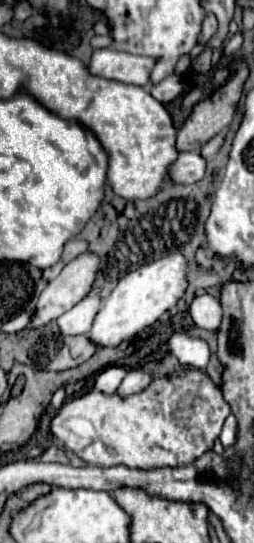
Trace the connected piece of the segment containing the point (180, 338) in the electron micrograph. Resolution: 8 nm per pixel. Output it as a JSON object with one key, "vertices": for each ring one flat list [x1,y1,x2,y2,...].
{"vertices":[[185,332,174,333,170,337,170,351,178,357,180,365,202,369,208,365,210,359,210,349,202,339,190,337]]}

